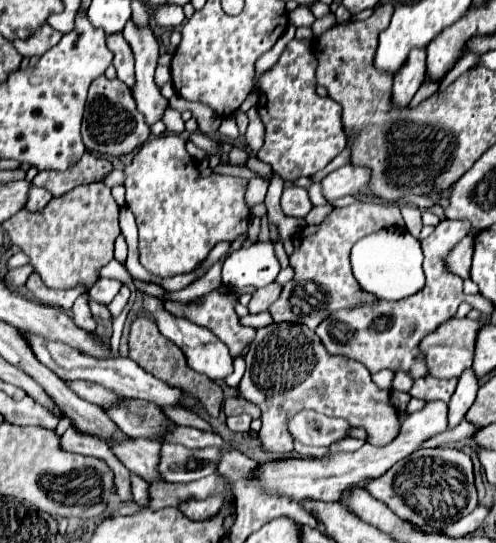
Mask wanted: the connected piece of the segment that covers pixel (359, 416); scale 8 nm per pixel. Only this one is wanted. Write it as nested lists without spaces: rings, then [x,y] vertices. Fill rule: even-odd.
[[[273,323],[257,329],[255,341],[247,347],[245,361],[247,371],[239,383],[239,391],[261,409],[263,427],[259,441],[267,451],[293,451],[289,419],[297,413],[297,407],[313,409],[327,417],[341,417],[351,425],[363,427],[369,433],[367,441],[375,445],[387,445],[399,433],[397,411],[389,403],[389,391],[377,389],[371,373],[361,363],[349,357],[329,355],[315,331],[301,323]],[[311,387],[319,387],[319,391],[307,395]]]

